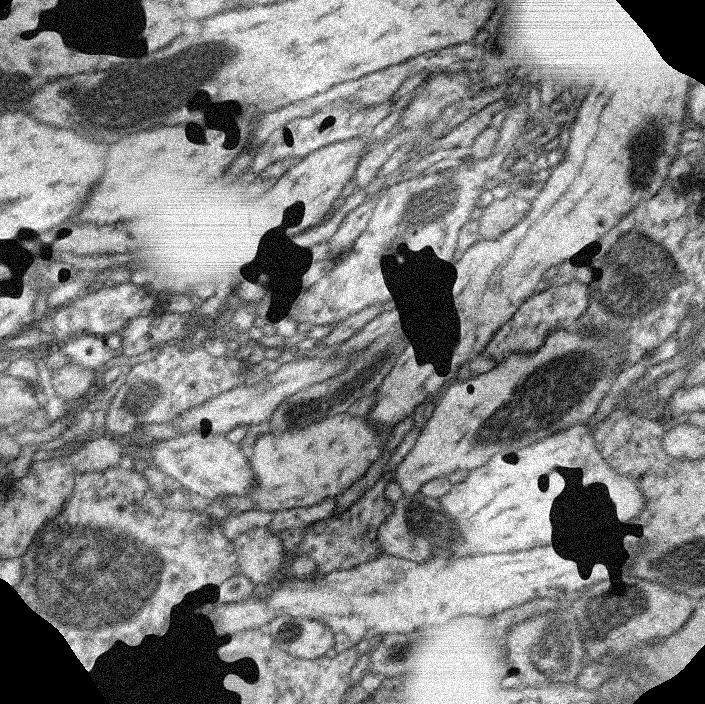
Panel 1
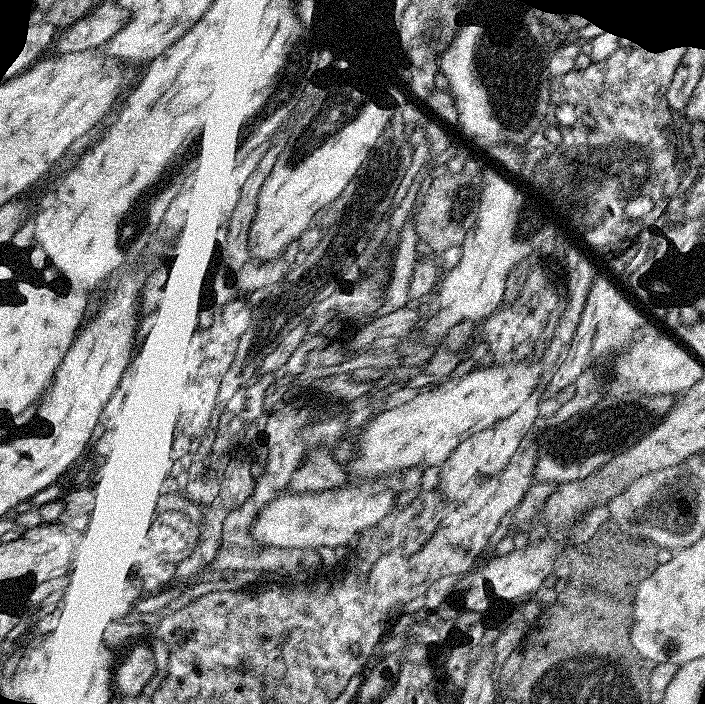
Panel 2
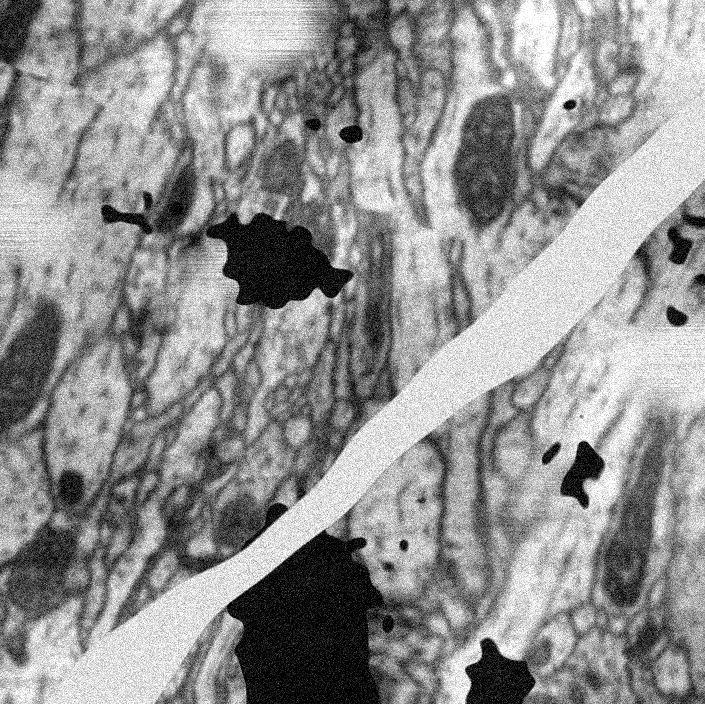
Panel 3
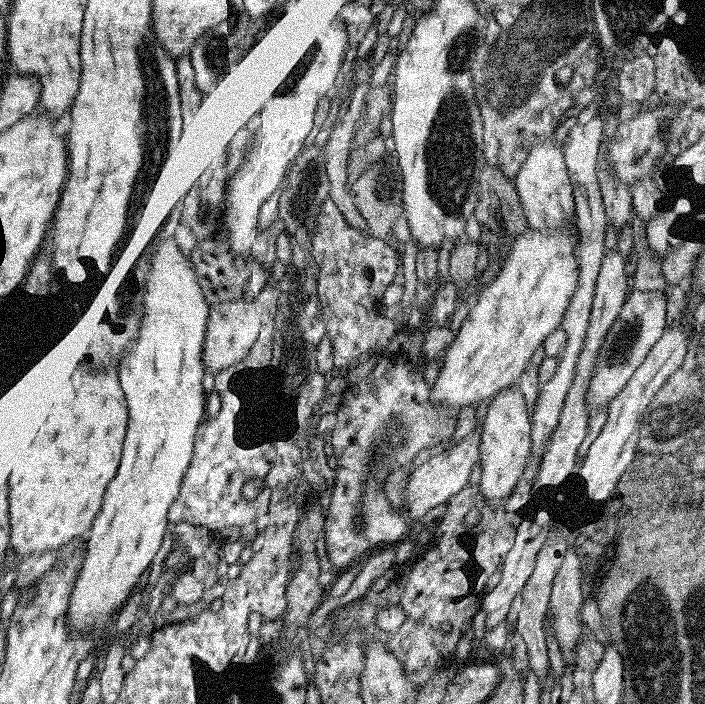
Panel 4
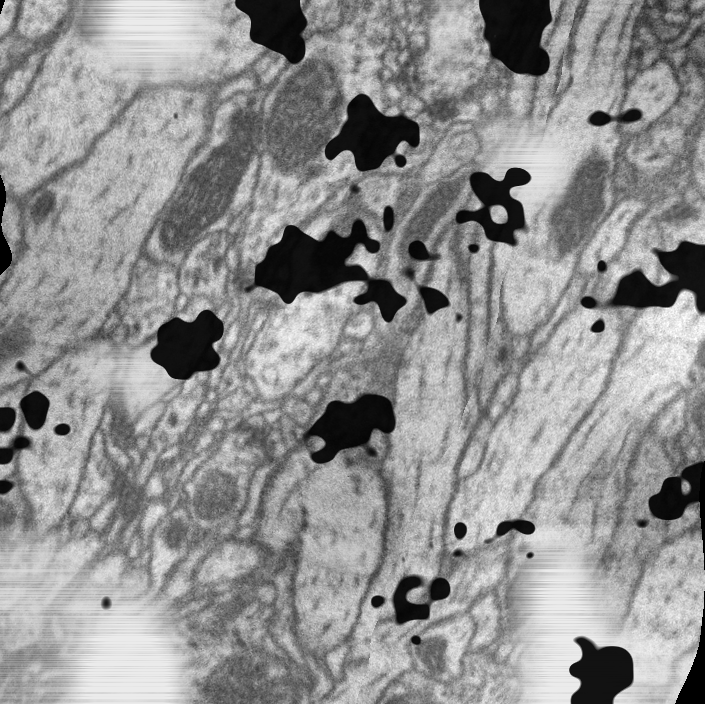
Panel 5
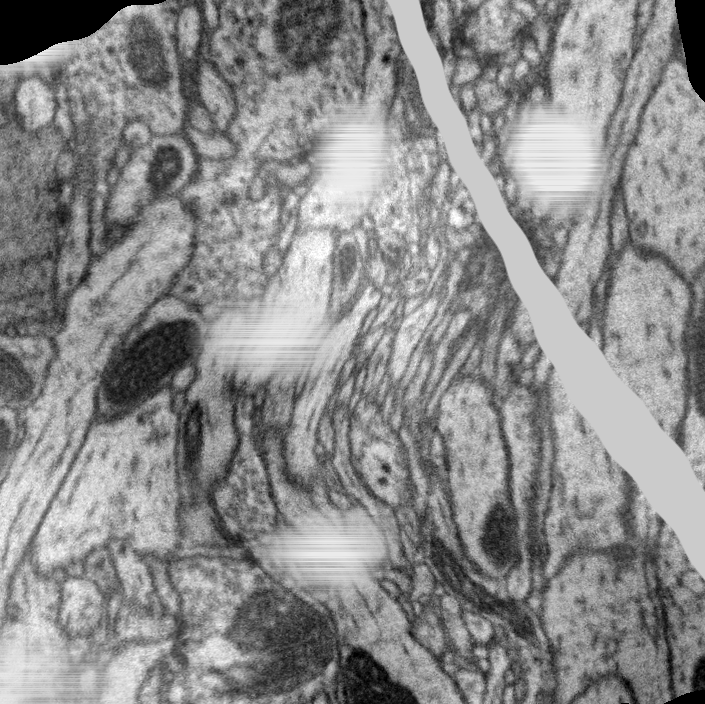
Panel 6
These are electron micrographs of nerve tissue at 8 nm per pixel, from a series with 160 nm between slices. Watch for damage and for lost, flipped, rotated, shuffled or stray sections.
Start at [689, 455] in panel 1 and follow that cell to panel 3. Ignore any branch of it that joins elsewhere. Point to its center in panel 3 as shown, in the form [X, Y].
[614, 111]

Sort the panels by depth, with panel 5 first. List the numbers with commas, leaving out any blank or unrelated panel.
5, 3, 1, 6, 2, 4

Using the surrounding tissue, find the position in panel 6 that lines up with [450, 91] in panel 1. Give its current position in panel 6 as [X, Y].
[502, 566]

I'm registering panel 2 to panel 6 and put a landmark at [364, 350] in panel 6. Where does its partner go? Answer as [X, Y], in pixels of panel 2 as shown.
[318, 367]

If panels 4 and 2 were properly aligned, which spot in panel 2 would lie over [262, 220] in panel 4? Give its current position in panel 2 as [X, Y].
[305, 218]

